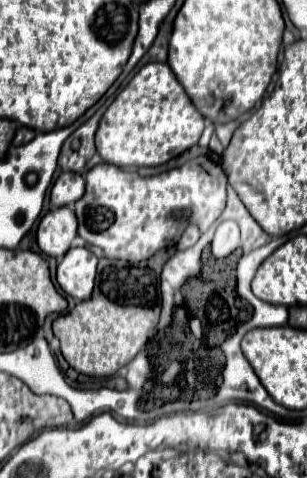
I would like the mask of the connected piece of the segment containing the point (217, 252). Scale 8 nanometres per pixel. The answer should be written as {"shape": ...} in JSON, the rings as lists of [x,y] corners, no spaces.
{"shape":[[[222,221],[216,227],[214,239],[212,239],[212,253],[216,259],[228,257],[236,247],[240,245],[240,229],[236,221]]]}

